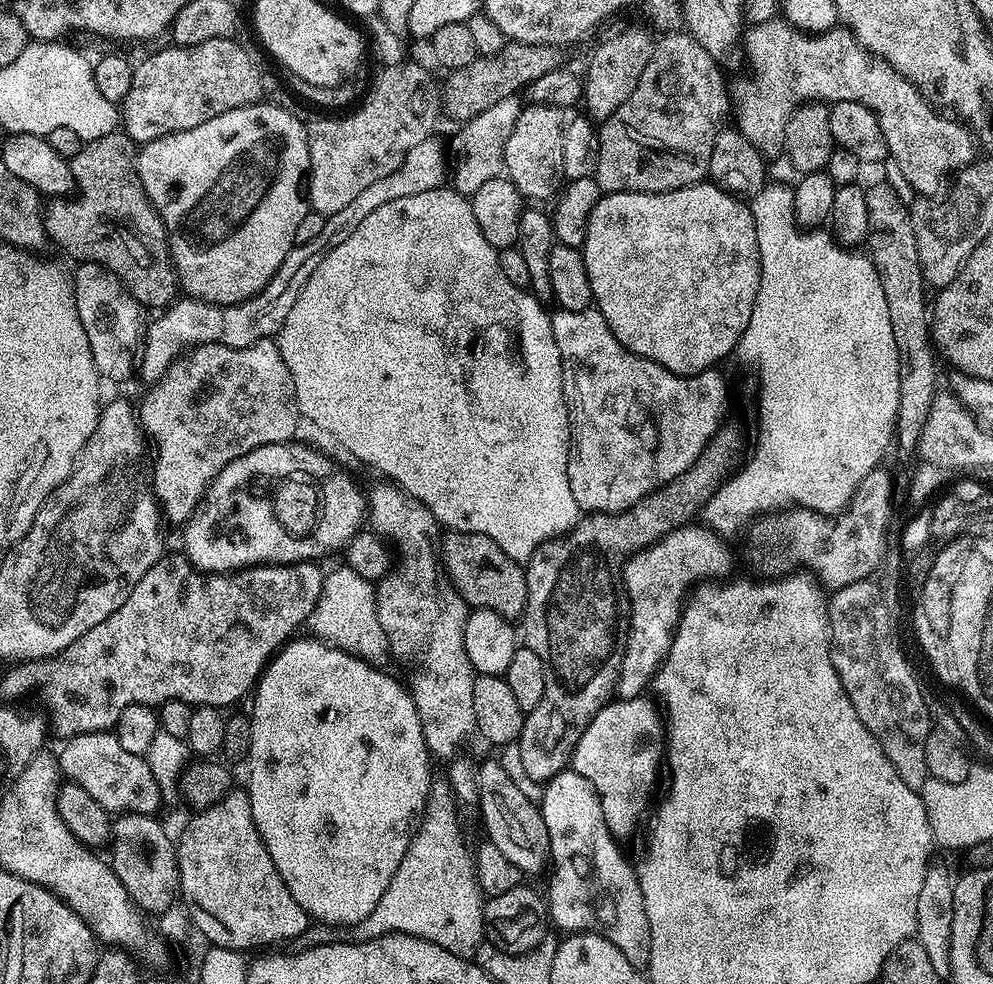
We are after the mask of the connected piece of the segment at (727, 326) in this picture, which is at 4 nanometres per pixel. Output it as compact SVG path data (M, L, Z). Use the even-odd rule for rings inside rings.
M701 182L692 184L689 188L679 188L678 190L670 190L669 192L609 192L601 195L600 201L594 206L594 210L588 219L588 229L586 230L586 242L582 249L584 261L586 262L586 274L590 274L590 290L594 306L602 314L602 318L606 318L606 326L610 326L610 330L614 334L614 338L618 338L618 342L622 342L622 346L626 346L626 350L630 350L634 354L638 354L642 358L652 360L655 364L660 364L666 370L670 370L679 376L697 376L699 372L706 372L717 367L719 360L724 360L727 356L731 357L736 351L736 343L742 338L742 334L746 330L746 326L750 322L750 314L752 307L756 301L758 294L758 286L760 285L760 255L758 254L758 230L756 223L752 217L751 207L743 199L737 198L731 192L723 192L721 188L717 188L711 182Z

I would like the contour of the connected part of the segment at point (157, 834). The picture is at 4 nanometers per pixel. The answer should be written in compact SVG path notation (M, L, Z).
M126 812L111 821L110 865L122 882L126 894L141 913L161 914L178 900L180 871L176 861L176 844L156 821L157 817L142 812Z

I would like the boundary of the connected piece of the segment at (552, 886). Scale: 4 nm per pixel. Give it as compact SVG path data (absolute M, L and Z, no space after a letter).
M571 770L560 772L544 784L544 797L538 801L542 818L549 830L550 871L546 903L551 923L561 928L561 933L571 934L581 931L580 908L592 911L591 931L599 932L630 962L630 966L640 968L647 965L650 958L650 922L646 919L646 902L642 902L642 890L638 886L636 869L633 861L624 857L619 848L617 837L613 836L610 826L606 824L606 814L602 814L600 796L594 786L582 774Z

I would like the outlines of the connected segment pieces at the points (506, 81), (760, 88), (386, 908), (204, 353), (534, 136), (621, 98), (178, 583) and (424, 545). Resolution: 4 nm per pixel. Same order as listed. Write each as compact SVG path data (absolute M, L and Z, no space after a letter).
M505 43L504 49L496 56L477 55L470 66L462 66L456 72L448 72L446 83L442 88L442 108L456 119L463 122L482 114L490 106L502 102L502 98L510 98L523 93L534 78L542 78L542 74L550 74L550 70L561 67L561 49L554 44L518 44Z
M777 18L749 27L744 48L748 50L748 58L752 62L753 70L756 71L756 77L752 80L752 93L744 100L738 130L765 157L771 158L784 152L786 122L799 104L845 100L862 102L862 106L866 106L878 118L878 124L882 126L882 134L886 138L891 163L896 163L901 178L917 192L915 194L917 197L939 197L940 187L947 182L948 175L950 180L953 174L963 172L977 159L976 144L972 141L973 129L951 115L948 117L936 112L940 110L929 104L909 80L902 78L902 74L894 70L894 66L890 66L881 56L867 52L851 28L837 26L825 32L810 33L795 28L783 18Z
M451 807L448 808L436 808L423 817L402 863L398 865L398 870L394 870L394 878L390 878L390 886L386 886L386 894L382 894L378 906L374 906L362 922L349 928L309 923L307 930L295 939L295 951L305 952L318 946L346 944L349 941L361 944L392 932L401 932L442 946L442 950L450 950L450 954L475 957L478 946L486 940L484 900L476 885L469 857L467 860L460 853L462 840L456 826L457 815Z
M269 338L259 340L245 348L231 348L225 344L203 344L200 348L193 349L187 354L181 355L179 360L175 360L166 370L166 374L162 374L160 380L155 381L151 385L152 388L144 396L144 401L138 404L138 419L141 429L152 444L156 447L156 457L150 460L150 487L158 501L158 507L162 513L163 519L168 520L177 526L187 524L188 519L196 513L196 507L203 500L204 495L208 493L208 488L216 481L218 474L222 474L222 470L226 466L230 466L230 462L234 462L238 458L242 458L242 454L250 454L250 450L258 450L267 444L286 444L293 439L292 436L296 432L296 427L302 424L300 407L296 401L296 391L294 390L294 378L290 378L290 370L286 370L286 362L282 362L282 354L280 348L276 344L275 339Z
M528 104L521 107L514 131L506 138L504 151L504 172L525 201L551 201L562 184L562 138L566 112L563 108L551 108L541 104Z
M624 28L621 32L612 32L592 52L588 60L588 69L582 72L582 104L587 115L593 121L603 122L634 94L634 86L638 86L638 78L642 70L646 70L646 62L650 62L650 54L654 47L654 36L644 28Z
M169 551L167 554L161 556L158 562L154 562L154 566L150 566L150 570L146 570L146 574L142 574L142 578L138 582L138 586L134 586L134 590L130 590L130 594L126 598L126 602L122 606L118 606L118 610L114 610L114 614L110 614L110 618L106 618L106 622L98 622L98 626L94 626L94 630L86 630L86 634L82 634L82 638L78 638L74 643L70 645L64 652L58 656L53 656L47 660L26 660L19 663L18 668L12 669L4 678L4 692L8 696L20 696L23 692L28 692L31 688L36 688L39 684L45 684L44 690L48 704L52 707L52 720L50 716L50 724L56 727L56 732L60 735L60 738L67 738L69 736L77 736L78 734L90 734L91 732L107 732L115 729L116 723L118 722L118 714L122 714L122 710L126 710L126 706L134 706L135 704L147 704L149 706L159 706L164 704L168 700L181 700L187 704L193 706L199 706L205 704L211 708L218 708L221 710L227 709L227 704L236 704L244 695L247 697L249 693L255 689L256 681L260 679L261 672L264 671L269 660L288 643L289 640L293 639L297 635L296 632L302 625L307 621L308 615L314 610L314 606L318 602L318 598L322 594L322 588L324 586L324 578L326 575L325 569L320 569L321 565L316 562L301 562L298 564L258 564L250 568L241 568L231 574L205 574L190 560L187 556L181 554L179 551Z
M387 487L370 492L366 516L371 531L387 541L394 540L407 552L408 580L393 575L376 584L379 621L392 646L391 655L395 659L397 656L408 671L406 687L418 710L428 751L437 761L448 762L461 755L460 747L467 742L468 735L476 732L474 678L477 673L472 671L470 658L466 658L464 637L470 605L460 597L451 580L442 579L442 564L434 551L442 528L434 514L403 488Z

